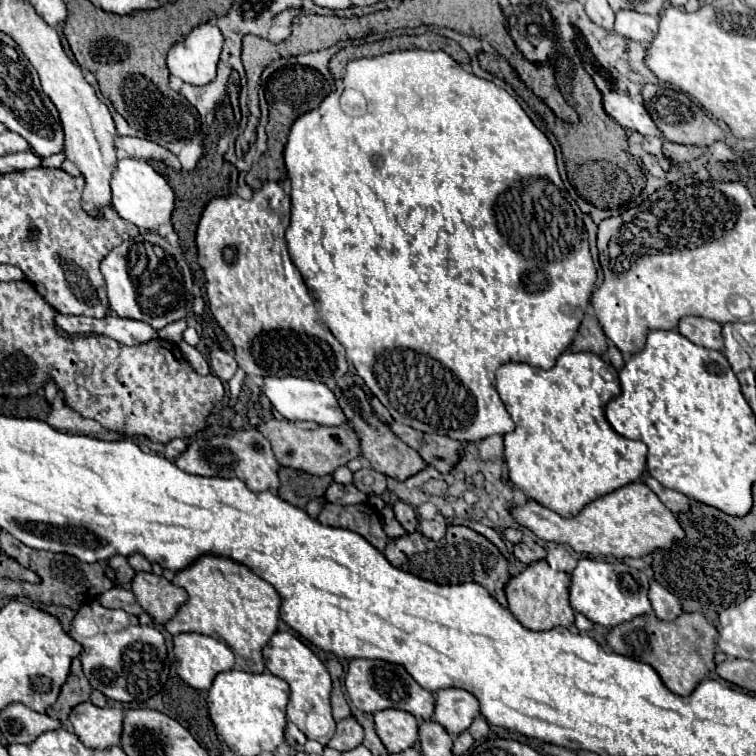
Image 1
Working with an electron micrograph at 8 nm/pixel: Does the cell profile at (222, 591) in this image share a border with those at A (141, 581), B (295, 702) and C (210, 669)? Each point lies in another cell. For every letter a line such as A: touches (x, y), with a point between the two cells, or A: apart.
A: touches (181, 604)
B: touches (262, 653)
C: touches (213, 637)

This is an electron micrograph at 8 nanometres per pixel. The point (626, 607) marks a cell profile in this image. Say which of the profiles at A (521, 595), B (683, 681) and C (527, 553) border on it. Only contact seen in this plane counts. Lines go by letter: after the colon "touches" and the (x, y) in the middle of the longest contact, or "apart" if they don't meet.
A: touches (568, 595)
B: touches (631, 619)
C: apart

